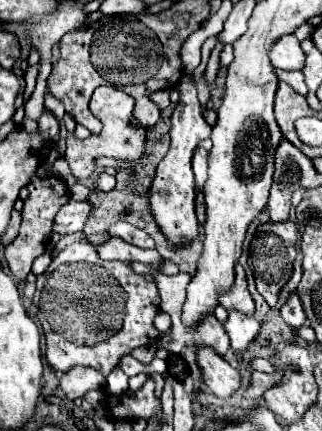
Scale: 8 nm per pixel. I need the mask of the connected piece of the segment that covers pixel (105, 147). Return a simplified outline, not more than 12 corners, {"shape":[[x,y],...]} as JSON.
{"shape":[[108,85],[90,109],[100,135],[66,139],[66,161],[82,181],[98,157],[140,159],[148,127],[132,127],[134,99]]}

